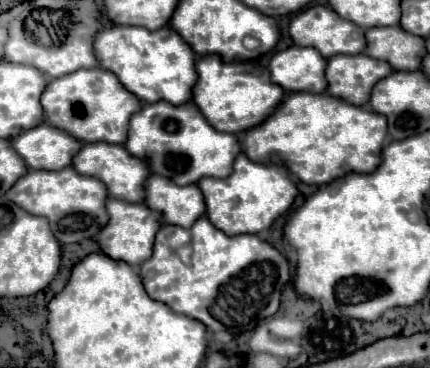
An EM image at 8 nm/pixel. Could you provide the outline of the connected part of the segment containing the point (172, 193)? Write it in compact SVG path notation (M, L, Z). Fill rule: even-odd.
M164 176L148 178L146 204L162 214L162 222L182 228L190 228L190 224L206 212L202 190L196 184L186 184L186 188L182 188Z

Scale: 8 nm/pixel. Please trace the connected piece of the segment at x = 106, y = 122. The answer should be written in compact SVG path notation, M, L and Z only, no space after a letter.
M90 68L50 80L42 94L42 108L50 126L62 128L82 142L124 144L130 116L142 108L142 100L128 92L114 72Z

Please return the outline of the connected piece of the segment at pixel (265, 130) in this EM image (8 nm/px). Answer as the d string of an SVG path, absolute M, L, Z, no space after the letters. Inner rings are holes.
M294 92L286 96L286 100L274 110L274 114L266 122L246 132L242 140L242 148L246 156L250 156L250 160L264 164L282 164L298 180L306 184L328 184L330 180L350 172L358 172L358 174L374 172L382 160L380 154L382 154L384 138L386 138L386 116L370 110L368 106L354 106L330 94Z

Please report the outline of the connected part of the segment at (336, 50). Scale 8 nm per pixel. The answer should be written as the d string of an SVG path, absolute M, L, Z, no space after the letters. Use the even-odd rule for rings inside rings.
M310 6L302 10L290 24L290 36L298 46L314 46L324 58L336 54L360 54L366 48L364 28L350 20L342 20L330 6Z

